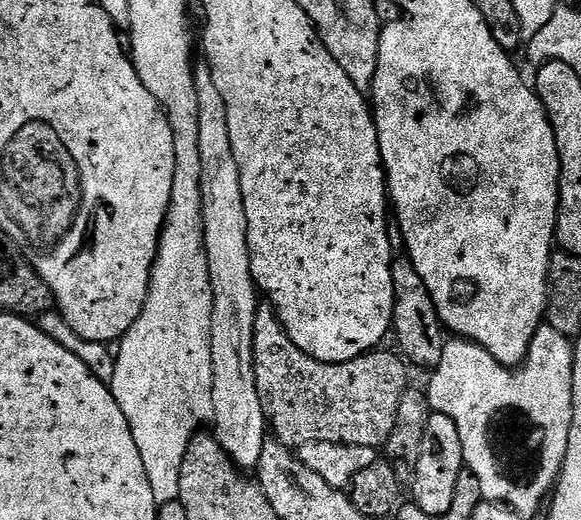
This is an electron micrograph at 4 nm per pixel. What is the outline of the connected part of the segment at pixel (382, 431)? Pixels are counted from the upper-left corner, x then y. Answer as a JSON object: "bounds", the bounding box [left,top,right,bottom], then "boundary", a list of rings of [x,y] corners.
{"bounds":[254,304,408,449],"boundary":[[[259,304],[254,332],[254,362],[256,363],[256,391],[260,391],[260,407],[266,416],[269,432],[280,443],[297,447],[304,443],[344,443],[356,447],[378,449],[385,446],[392,427],[396,427],[396,415],[400,399],[408,387],[408,365],[397,352],[371,351],[344,363],[324,363],[312,359],[284,331],[269,304]]]}

